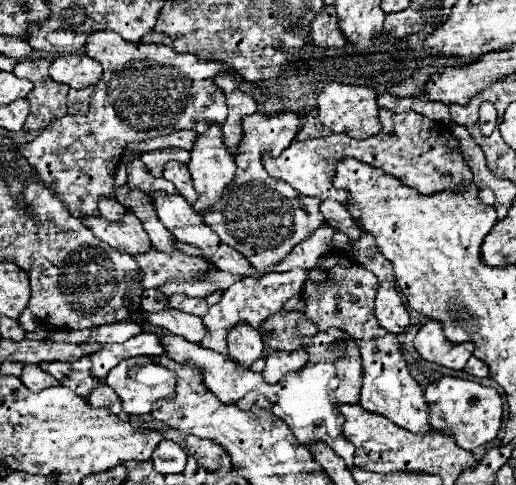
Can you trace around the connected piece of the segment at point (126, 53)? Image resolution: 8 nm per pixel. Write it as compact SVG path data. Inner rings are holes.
M95 32L91 40L87 40L85 54L103 66L103 76L99 86L95 86L95 94L91 96L91 110L87 118L79 116L63 116L53 120L41 136L19 148L19 152L27 158L27 162L37 170L37 174L51 184L57 196L69 206L71 214L77 218L99 216L99 198L113 196L113 178L115 170L129 142L167 136L177 130L195 130L205 132L211 122L223 124L227 118L227 104L223 92L213 84L215 74L219 72L219 62L201 60L191 54L179 54L163 44L143 44L143 42L125 42L115 32Z

